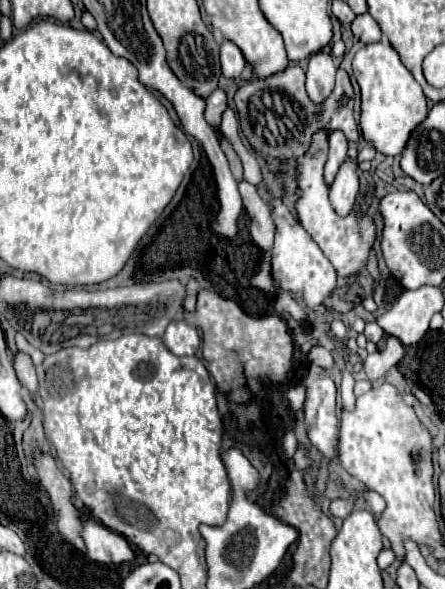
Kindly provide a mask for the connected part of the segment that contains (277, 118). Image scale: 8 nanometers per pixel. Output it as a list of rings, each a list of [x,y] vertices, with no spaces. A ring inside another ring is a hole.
[[[291,65],[283,73],[271,75],[267,79],[255,79],[239,87],[235,93],[235,105],[241,133],[275,171],[283,163],[287,163],[289,169],[295,165],[295,159],[309,147],[311,135],[317,127],[325,127],[327,131],[341,129],[349,141],[357,141],[359,137],[359,129],[353,117],[353,85],[343,69],[337,69],[335,89],[321,111],[309,101],[305,93],[305,73],[299,69],[299,65]]]

